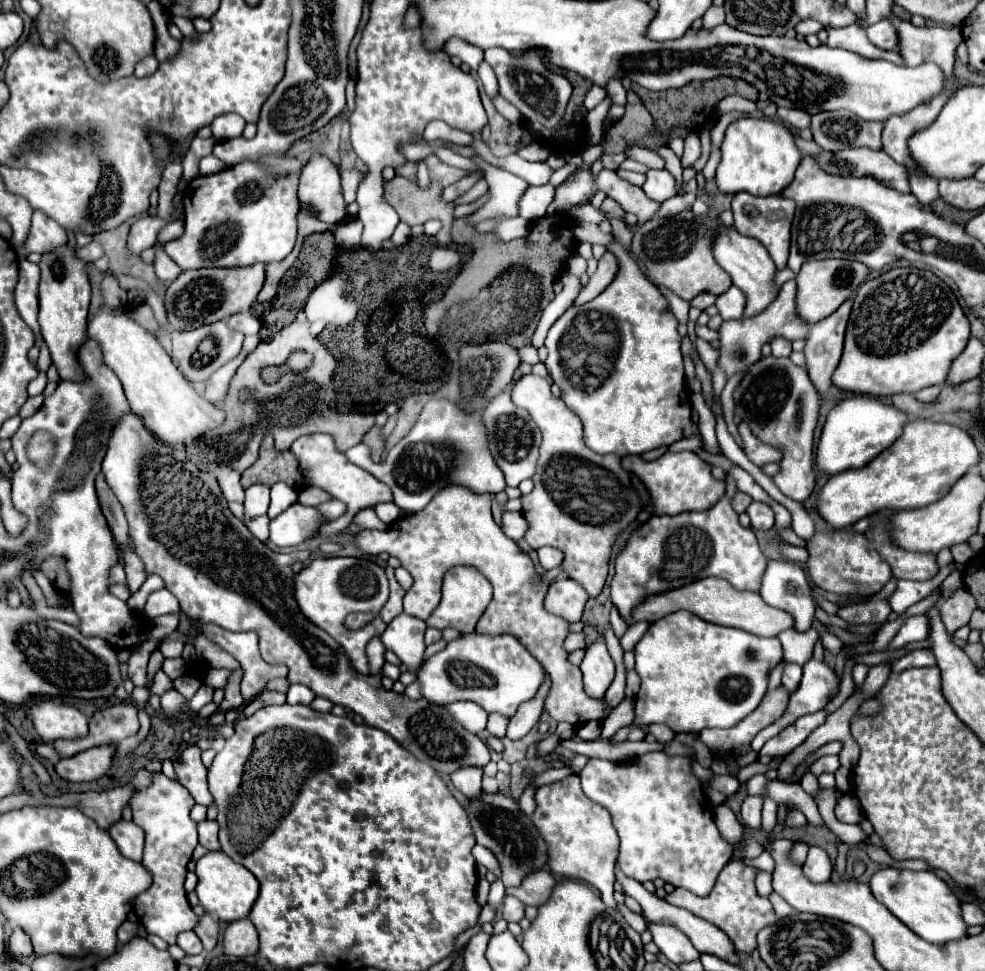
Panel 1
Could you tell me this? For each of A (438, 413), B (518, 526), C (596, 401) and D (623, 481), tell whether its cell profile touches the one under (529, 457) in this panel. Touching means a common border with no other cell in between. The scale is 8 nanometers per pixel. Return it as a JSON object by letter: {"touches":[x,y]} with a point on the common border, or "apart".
{"A":{"touches":[489,450]},"B":"apart","C":"apart","D":{"touches":[534,422]}}

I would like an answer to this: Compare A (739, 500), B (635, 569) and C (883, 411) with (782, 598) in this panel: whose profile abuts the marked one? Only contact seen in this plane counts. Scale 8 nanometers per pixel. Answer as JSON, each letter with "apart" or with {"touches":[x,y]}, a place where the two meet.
{"A":"apart","B":{"touches":[763,576]},"C":"apart"}

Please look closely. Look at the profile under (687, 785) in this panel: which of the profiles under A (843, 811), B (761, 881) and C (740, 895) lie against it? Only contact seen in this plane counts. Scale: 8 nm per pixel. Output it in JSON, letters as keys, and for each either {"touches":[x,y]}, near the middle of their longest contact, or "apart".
{"A":"apart","B":"apart","C":{"touches":[711,888]}}

